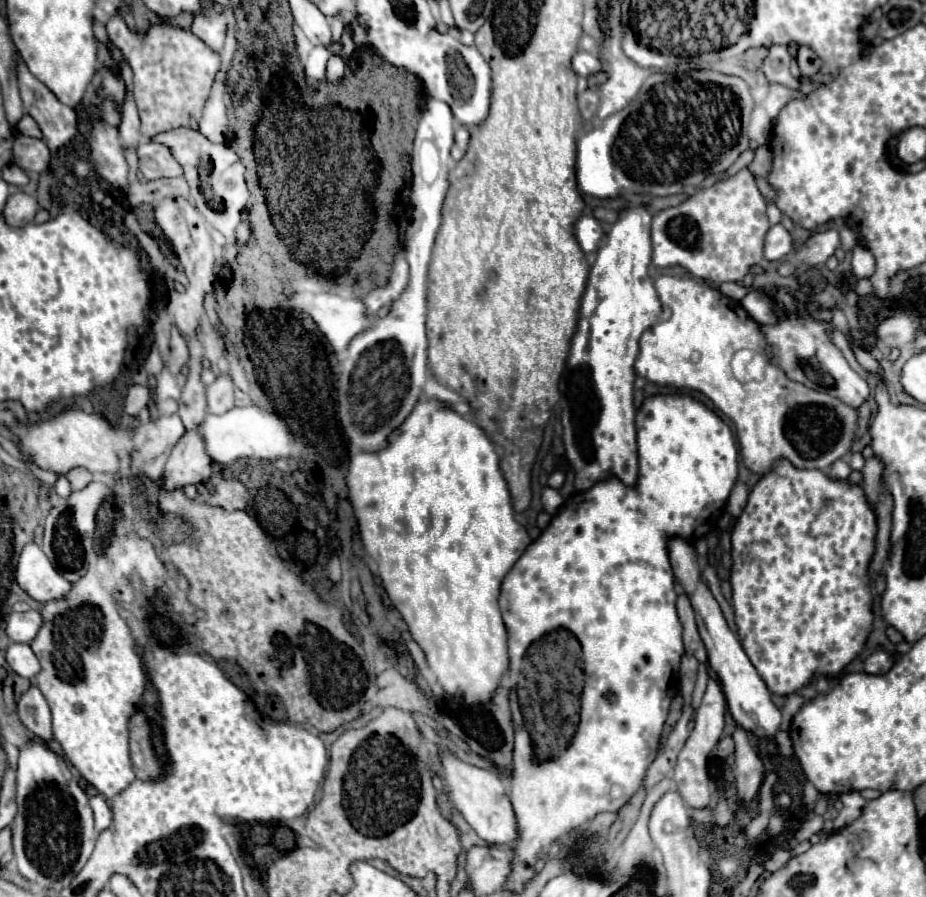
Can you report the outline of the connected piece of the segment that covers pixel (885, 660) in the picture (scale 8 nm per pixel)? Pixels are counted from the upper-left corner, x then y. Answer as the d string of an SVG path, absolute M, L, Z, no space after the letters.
M876 650L872 652L866 660L864 660L864 672L868 674L886 674L890 668L892 668L892 658L890 654L886 654L884 650Z

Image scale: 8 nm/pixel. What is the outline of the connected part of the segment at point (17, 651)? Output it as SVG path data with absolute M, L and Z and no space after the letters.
M12 642L6 650L6 662L18 676L28 678L28 680L32 680L40 670L38 658L34 656L34 652L30 650L28 644L14 644Z

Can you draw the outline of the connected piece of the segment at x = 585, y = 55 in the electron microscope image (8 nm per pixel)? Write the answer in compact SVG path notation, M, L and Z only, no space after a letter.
M576 52L572 56L572 64L570 64L572 72L576 76L590 76L594 72L600 72L600 58L590 54L590 52Z

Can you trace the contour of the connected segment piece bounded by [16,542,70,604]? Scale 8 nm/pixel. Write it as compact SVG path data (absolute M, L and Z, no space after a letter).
M34 542L22 548L18 566L16 566L18 586L36 602L44 604L50 598L62 598L70 584L54 570L42 548Z

